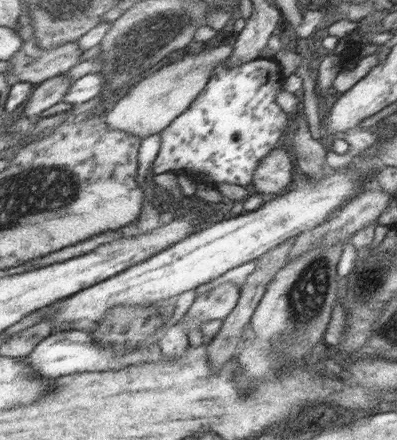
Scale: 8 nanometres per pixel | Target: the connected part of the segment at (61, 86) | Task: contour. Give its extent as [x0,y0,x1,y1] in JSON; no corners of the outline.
[23,75,74,117]

